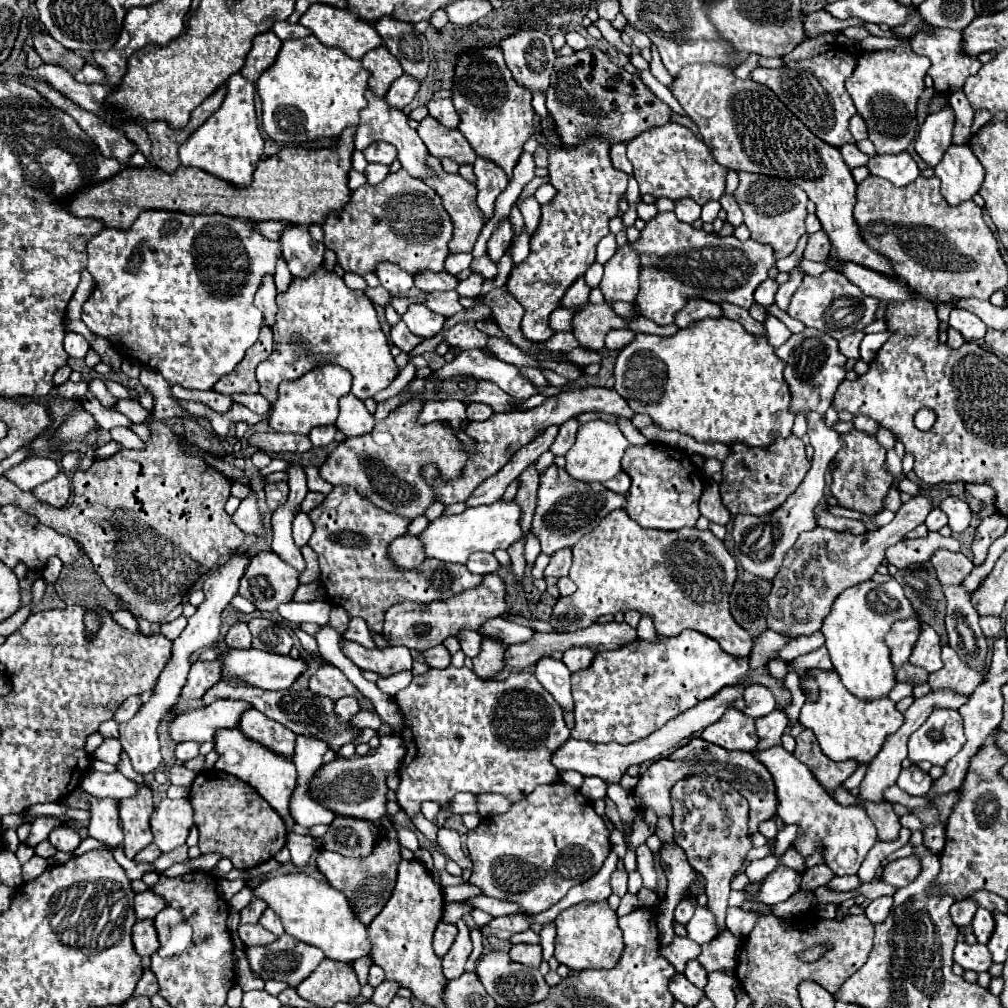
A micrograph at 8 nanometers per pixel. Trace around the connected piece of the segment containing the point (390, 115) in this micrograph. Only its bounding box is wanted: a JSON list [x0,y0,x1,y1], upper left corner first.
[355,89,433,177]

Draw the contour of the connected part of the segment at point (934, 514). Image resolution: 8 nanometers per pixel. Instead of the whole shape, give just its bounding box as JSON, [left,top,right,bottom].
[925,507,947,531]

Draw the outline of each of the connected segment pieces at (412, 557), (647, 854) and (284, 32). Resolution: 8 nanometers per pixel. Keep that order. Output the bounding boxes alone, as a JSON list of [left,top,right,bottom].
[[389,533,425,569],[637,843,663,903],[273,21,311,41]]

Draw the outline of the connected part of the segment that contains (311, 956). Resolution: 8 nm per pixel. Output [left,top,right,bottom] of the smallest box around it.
[245,933,325,987]

